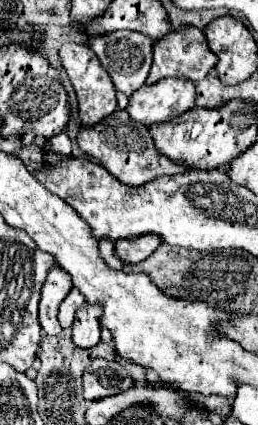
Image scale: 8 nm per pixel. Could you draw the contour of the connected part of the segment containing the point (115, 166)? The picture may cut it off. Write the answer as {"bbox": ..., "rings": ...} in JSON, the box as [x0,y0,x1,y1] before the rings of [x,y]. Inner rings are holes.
{"bbox":[78,109,190,187],"rings":[[[116,109],[112,115],[108,115],[102,123],[94,125],[94,127],[84,127],[78,133],[78,145],[80,149],[88,155],[94,157],[98,161],[102,161],[102,165],[124,185],[130,187],[140,187],[146,185],[148,181],[162,177],[162,175],[174,175],[174,173],[186,173],[190,171],[190,167],[180,165],[170,161],[168,157],[164,157],[162,153],[156,151],[156,145],[148,133],[148,127],[136,123],[130,119],[130,115],[122,109]]]}

